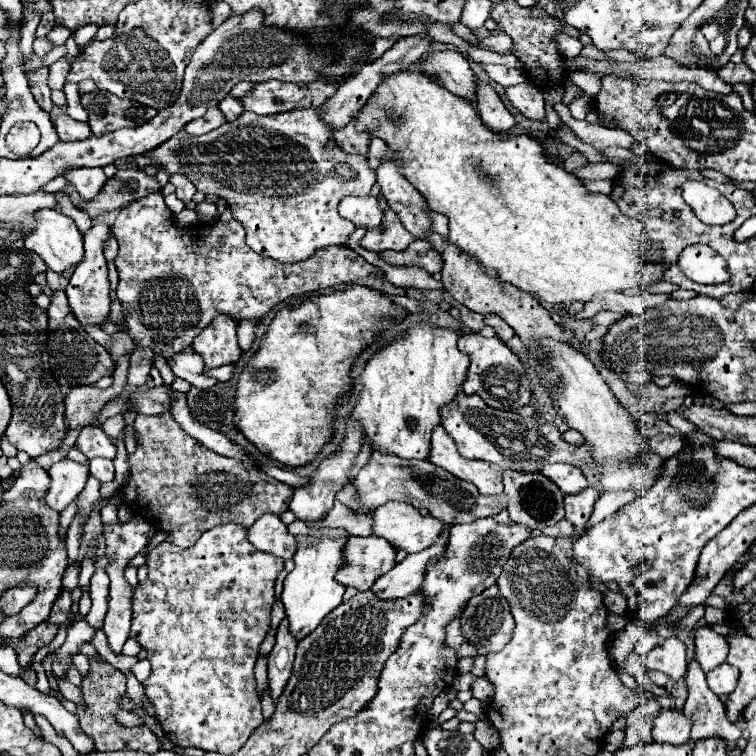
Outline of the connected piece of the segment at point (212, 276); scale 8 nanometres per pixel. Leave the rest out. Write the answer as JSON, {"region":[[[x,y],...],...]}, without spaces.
{"region":[[[157,192],[125,206],[113,224],[113,236],[119,242],[119,254],[115,258],[115,266],[119,270],[117,298],[123,306],[127,332],[135,348],[151,348],[165,360],[179,352],[185,352],[193,344],[195,336],[199,336],[201,330],[205,330],[219,314],[227,314],[235,322],[261,322],[275,304],[291,296],[303,296],[311,294],[313,290],[351,284],[357,278],[383,276],[381,268],[371,266],[365,258],[361,258],[347,246],[319,248],[313,256],[295,264],[283,264],[259,256],[245,244],[245,228],[237,220],[217,220],[215,224],[195,224],[195,228],[177,228],[171,210],[165,206],[163,196]]]}

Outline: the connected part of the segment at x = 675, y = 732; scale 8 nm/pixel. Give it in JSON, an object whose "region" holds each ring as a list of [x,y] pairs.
{"region":[[[659,710],[659,716],[655,718],[653,728],[653,740],[657,742],[669,742],[669,744],[683,744],[689,740],[689,728],[691,720],[683,716],[679,710]]]}

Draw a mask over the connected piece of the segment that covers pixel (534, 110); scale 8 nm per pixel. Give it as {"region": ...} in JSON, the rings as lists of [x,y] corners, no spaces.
{"region":[[[519,84],[507,88],[511,104],[529,120],[545,120],[545,98],[533,84]]]}

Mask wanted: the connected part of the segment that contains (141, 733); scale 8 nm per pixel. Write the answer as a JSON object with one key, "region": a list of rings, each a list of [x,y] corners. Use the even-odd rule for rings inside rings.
{"region":[[[91,660],[91,670],[83,678],[81,684],[83,698],[87,708],[79,708],[79,721],[83,732],[90,736],[95,745],[95,749],[100,752],[123,750],[143,750],[143,752],[157,752],[159,750],[159,740],[149,728],[125,728],[119,722],[115,722],[113,712],[119,710],[119,698],[125,694],[125,674],[115,670],[109,664],[103,664],[99,660]]]}

